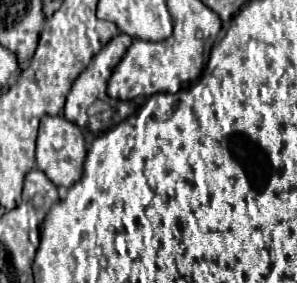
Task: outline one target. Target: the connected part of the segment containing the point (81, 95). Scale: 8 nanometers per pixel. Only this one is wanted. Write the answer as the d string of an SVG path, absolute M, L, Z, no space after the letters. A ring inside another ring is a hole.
M118 34L92 58L88 68L74 80L74 84L70 88L70 94L68 94L66 106L64 106L66 120L70 120L78 128L86 128L90 132L106 132L134 112L134 108L114 108L114 102L106 94L106 82L130 44L132 44L132 38L128 34Z

